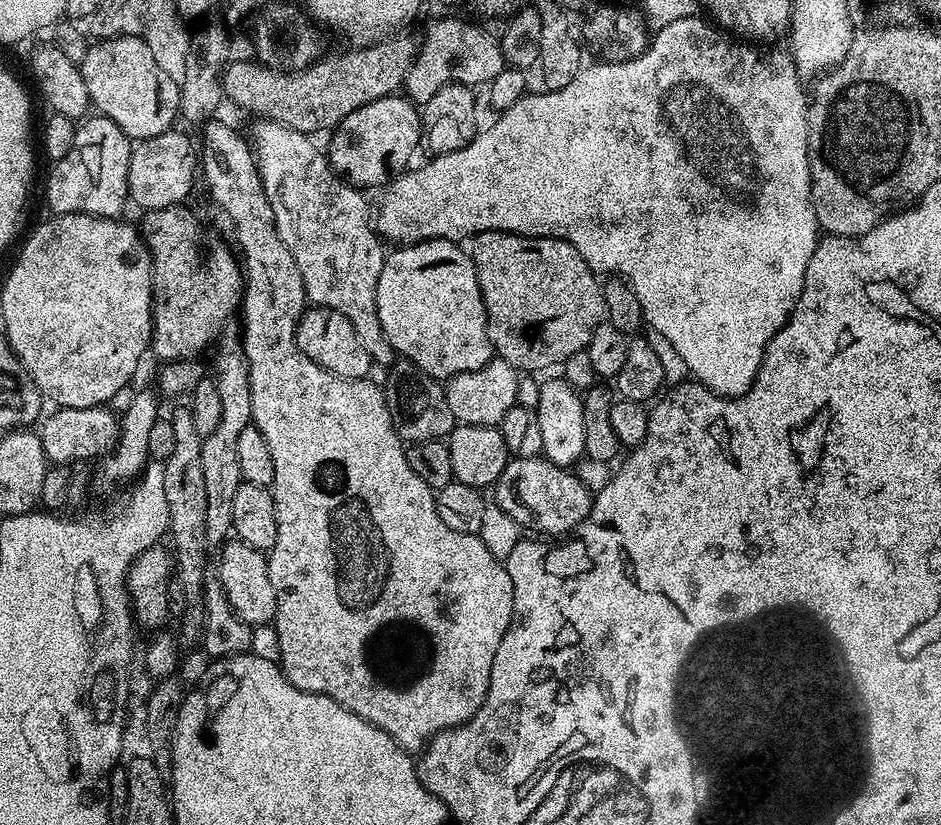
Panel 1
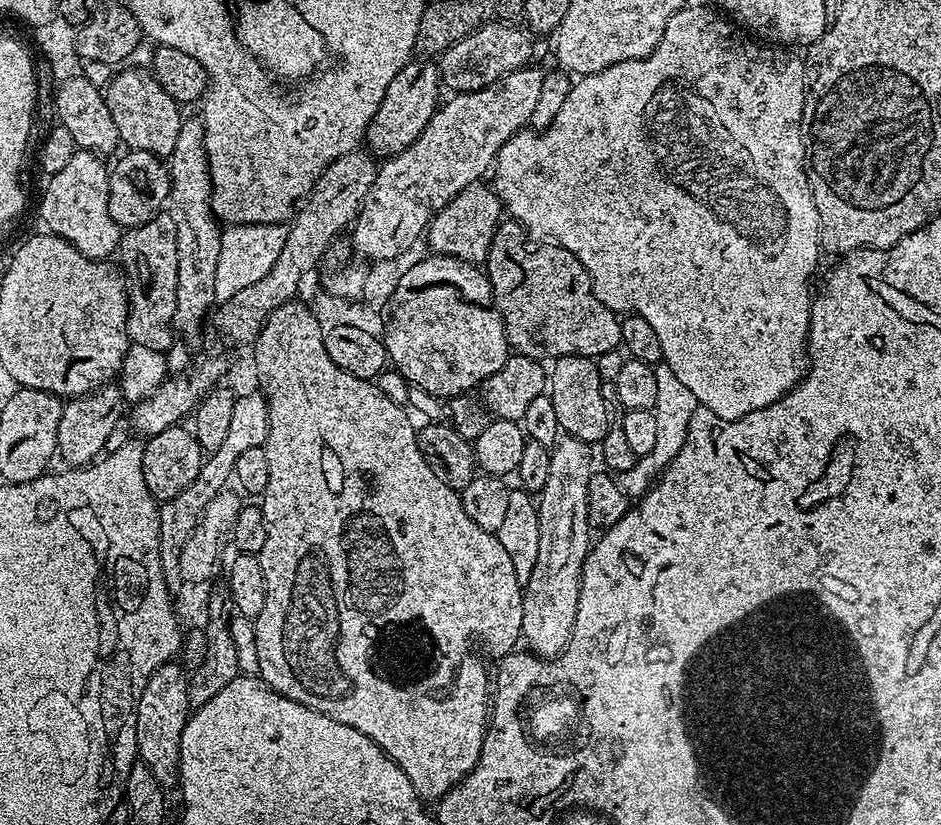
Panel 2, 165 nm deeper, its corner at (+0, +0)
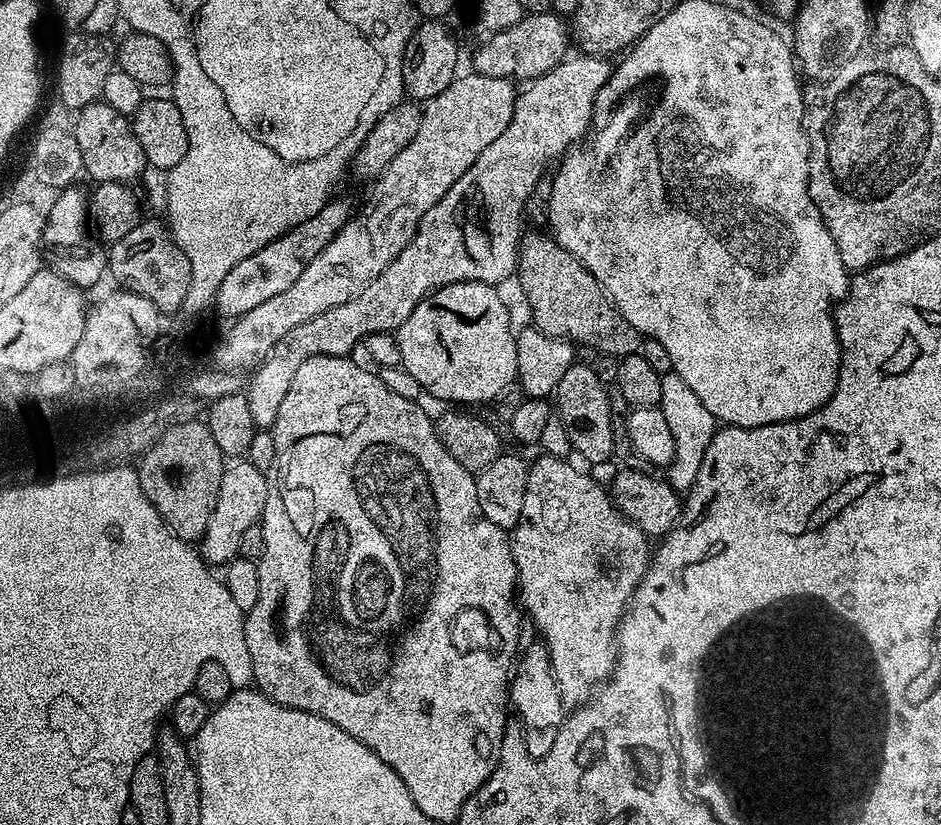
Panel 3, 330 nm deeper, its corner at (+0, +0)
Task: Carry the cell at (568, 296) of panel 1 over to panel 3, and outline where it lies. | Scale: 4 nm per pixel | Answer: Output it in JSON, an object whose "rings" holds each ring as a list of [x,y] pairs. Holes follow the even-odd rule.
{"rings":[[[532,230],[536,232],[525,231],[520,237],[520,254],[518,257],[518,277],[520,276],[520,288],[524,291],[524,296],[528,299],[528,308],[532,311],[531,323],[540,332],[545,332],[551,336],[562,336],[565,340],[571,342],[573,345],[581,346],[585,344],[588,348],[593,348],[593,353],[603,354],[606,356],[614,356],[617,358],[623,358],[625,356],[635,356],[639,353],[640,345],[642,343],[642,337],[638,330],[634,330],[634,326],[630,326],[630,322],[626,322],[626,318],[622,318],[622,314],[618,309],[612,306],[612,301],[608,299],[605,291],[601,288],[600,283],[594,279],[582,266],[582,262],[578,262],[578,258],[574,258],[571,254],[562,247],[557,240],[552,239],[551,235],[542,233],[540,230]]]}

